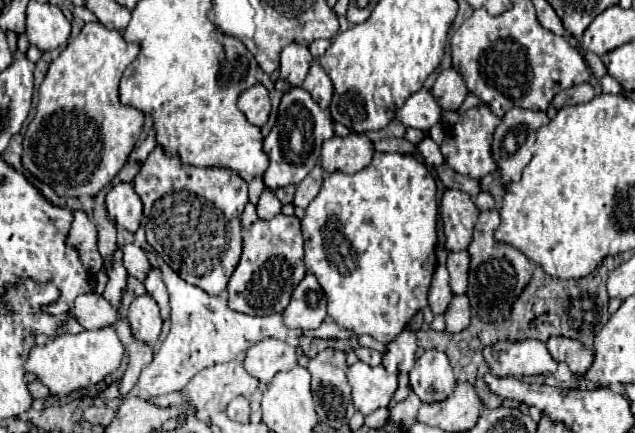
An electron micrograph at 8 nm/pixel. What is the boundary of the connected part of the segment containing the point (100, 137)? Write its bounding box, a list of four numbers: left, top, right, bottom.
[22,23,144,197]

